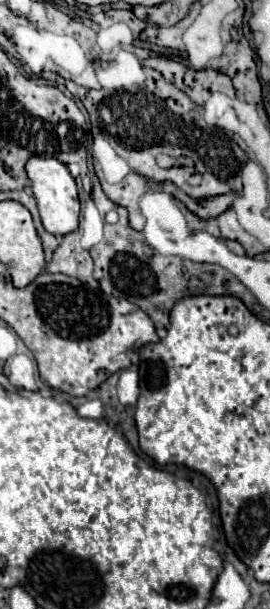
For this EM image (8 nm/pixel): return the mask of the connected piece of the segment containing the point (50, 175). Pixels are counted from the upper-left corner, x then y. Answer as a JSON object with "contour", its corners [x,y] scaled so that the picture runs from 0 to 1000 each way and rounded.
{"contour":[[[119,256],[96,269],[96,282],[119,299],[126,325],[141,332],[141,348],[148,348],[163,374],[200,388],[237,388],[252,381],[289,378],[289,351],[296,351],[289,309],[281,309],[267,286],[252,282],[252,276],[230,266],[215,266],[207,259]]]}

